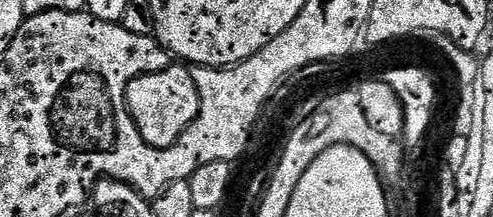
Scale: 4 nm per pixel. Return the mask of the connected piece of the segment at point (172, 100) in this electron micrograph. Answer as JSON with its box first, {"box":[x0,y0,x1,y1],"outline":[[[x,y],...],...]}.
{"box":[126,64,199,150],"outline":[[[171,64],[163,70],[133,78],[126,85],[126,108],[146,143],[161,150],[170,147],[199,112],[199,90],[193,71],[184,64]]]}

